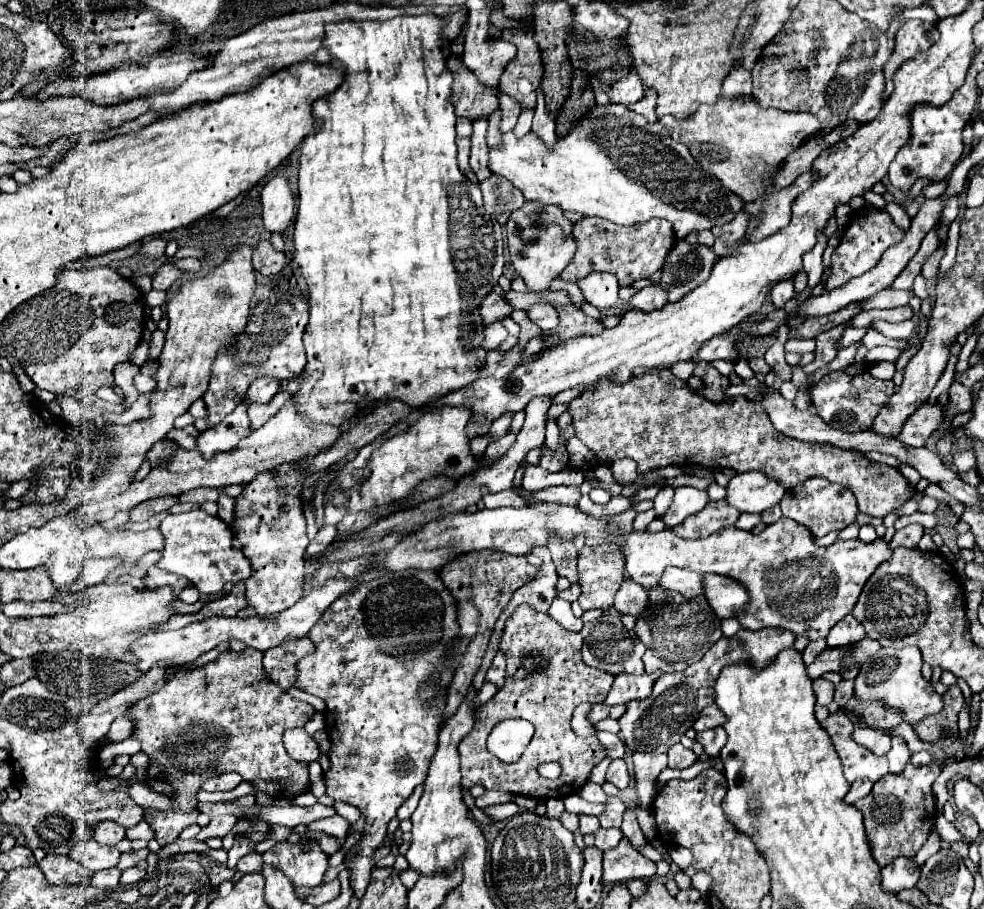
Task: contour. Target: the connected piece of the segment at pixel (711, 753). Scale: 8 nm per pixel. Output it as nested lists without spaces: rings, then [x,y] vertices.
[[[714,727],[696,735],[696,741],[702,745],[708,757],[718,757],[720,749],[726,745],[726,731],[722,727]]]

